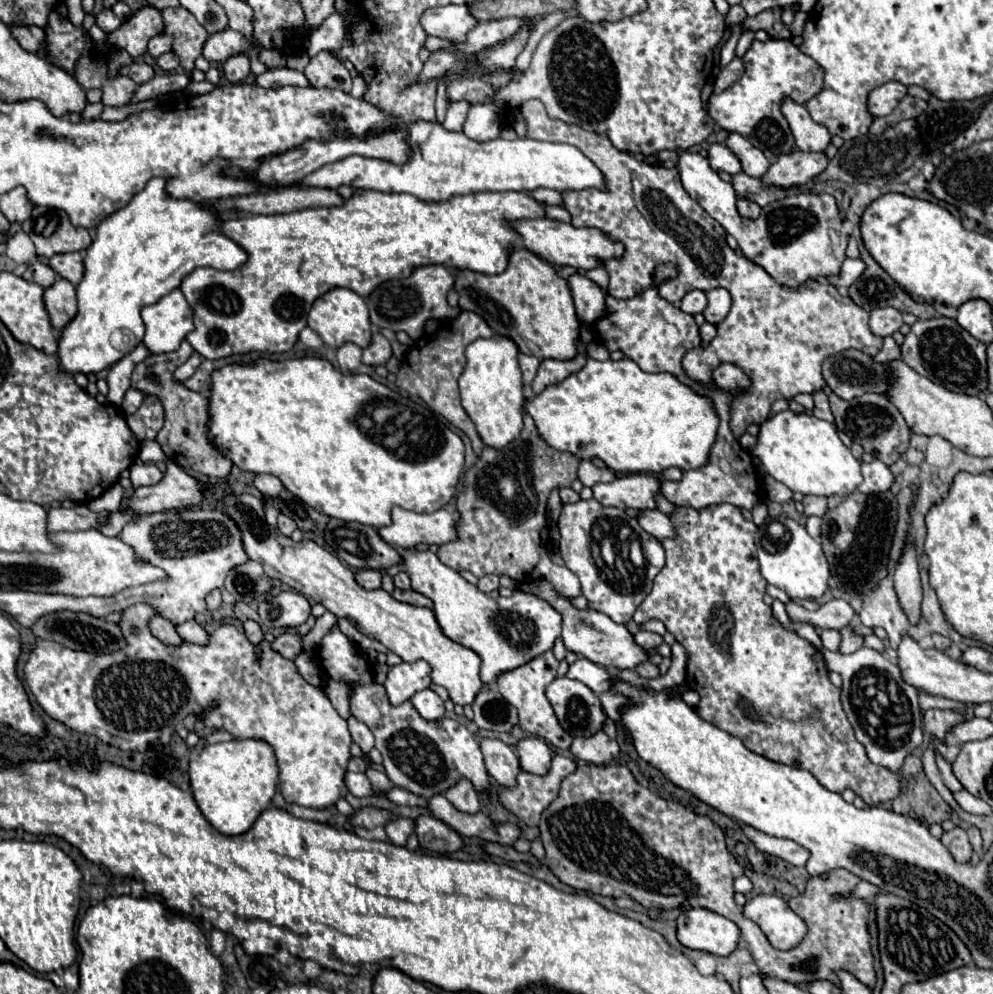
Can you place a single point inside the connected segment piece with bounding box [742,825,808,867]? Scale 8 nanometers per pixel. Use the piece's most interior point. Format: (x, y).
(791, 852)

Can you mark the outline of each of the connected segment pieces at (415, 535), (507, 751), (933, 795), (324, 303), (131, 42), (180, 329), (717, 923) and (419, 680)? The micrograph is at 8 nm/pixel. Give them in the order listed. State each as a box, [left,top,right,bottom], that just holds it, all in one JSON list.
[[380,505,458,549],[480,739,522,787],[892,753,950,825],[308,287,370,349],[106,7,164,59],[142,289,192,353],[676,907,740,957],[384,661,430,705]]

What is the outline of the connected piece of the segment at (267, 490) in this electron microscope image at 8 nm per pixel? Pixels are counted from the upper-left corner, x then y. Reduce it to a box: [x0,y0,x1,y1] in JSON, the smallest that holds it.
[254,475,284,497]

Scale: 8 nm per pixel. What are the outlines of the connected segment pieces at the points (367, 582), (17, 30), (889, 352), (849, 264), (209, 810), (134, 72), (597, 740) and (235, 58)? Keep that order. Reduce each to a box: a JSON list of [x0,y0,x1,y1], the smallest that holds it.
[[356,569,380,589],[10,25,44,55],[874,337,900,363],[828,259,864,287],[190,739,278,835],[120,63,156,85],[570,731,620,765],[224,53,250,83]]

